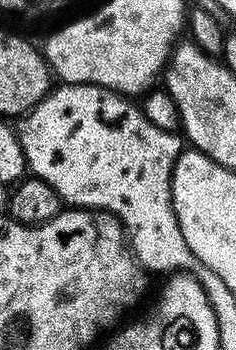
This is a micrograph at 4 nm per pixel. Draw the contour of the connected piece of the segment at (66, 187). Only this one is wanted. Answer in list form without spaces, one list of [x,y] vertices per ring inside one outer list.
[[[62,82],[49,92],[37,106],[26,113],[24,118],[17,121],[16,131],[18,141],[22,147],[22,153],[26,159],[27,169],[37,179],[48,182],[48,186],[52,186],[52,190],[56,190],[56,194],[62,199],[63,205],[88,208],[95,212],[109,212],[111,216],[115,216],[126,230],[126,239],[131,252],[134,253],[134,259],[138,261],[139,268],[146,269],[147,273],[150,274],[154,274],[154,272],[190,274],[199,267],[198,259],[194,257],[192,250],[188,250],[188,242],[184,242],[184,234],[180,230],[180,222],[176,222],[172,198],[168,195],[170,173],[174,170],[178,155],[184,150],[183,137],[168,130],[160,130],[160,126],[152,126],[152,122],[148,122],[148,118],[142,112],[141,107],[133,99],[123,96],[121,92],[113,92],[110,88],[102,88],[99,84],[67,84]]]

